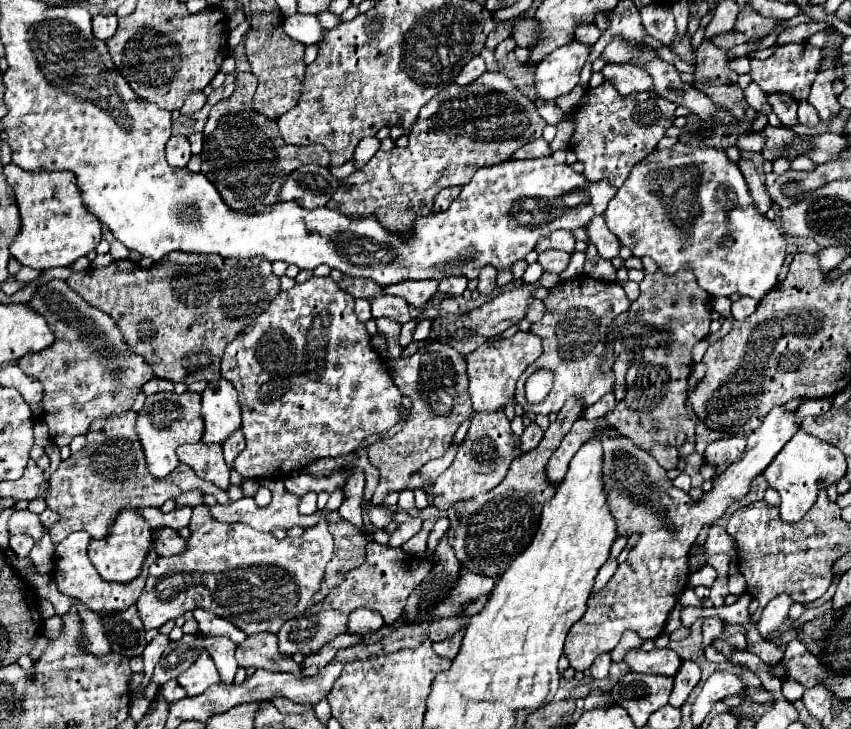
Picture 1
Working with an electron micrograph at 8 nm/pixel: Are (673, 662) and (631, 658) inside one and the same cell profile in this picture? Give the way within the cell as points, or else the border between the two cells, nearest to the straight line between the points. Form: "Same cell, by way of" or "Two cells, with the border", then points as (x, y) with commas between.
Same cell, by way of (663, 667), (647, 661)

